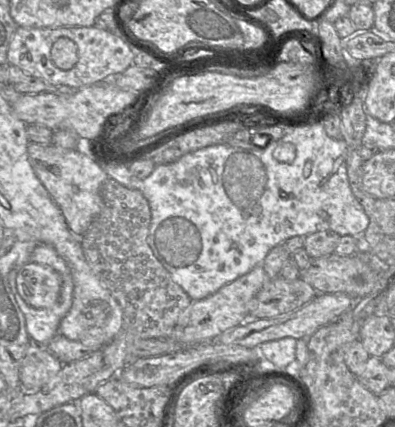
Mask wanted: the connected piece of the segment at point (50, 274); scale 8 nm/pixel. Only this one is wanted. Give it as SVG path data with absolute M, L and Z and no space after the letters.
M29 261L18 269L16 285L28 305L45 309L58 301L62 278L54 268Z

